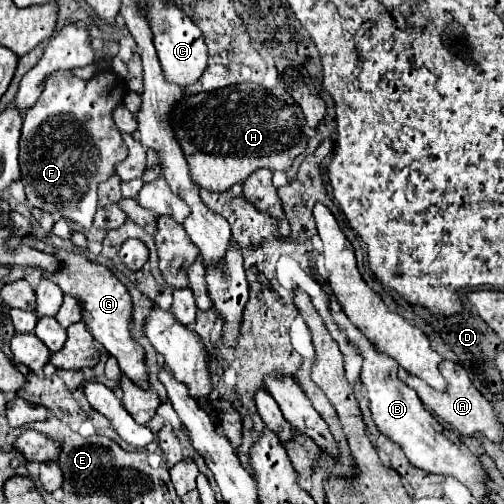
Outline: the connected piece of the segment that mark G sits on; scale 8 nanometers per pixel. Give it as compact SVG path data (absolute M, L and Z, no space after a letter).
M8 238L6 240L6 248L12 252L16 250L18 246L30 246L30 248L36 248L36 250L42 250L42 252L50 252L54 254L58 260L60 260L60 268L56 272L46 272L42 270L42 276L48 278L50 282L58 284L62 288L64 294L68 296L74 296L80 300L80 306L82 306L82 318L84 318L84 324L88 328L88 332L94 336L94 340L98 340L120 364L120 370L132 378L134 382L144 382L146 380L146 366L144 366L144 352L142 348L136 346L134 338L130 336L130 310L132 310L132 300L130 300L130 294L126 290L126 286L106 268L106 266L100 266L100 264L94 264L90 262L86 256L78 256L78 254L72 254L64 248L54 248L54 246L48 246L36 238Z

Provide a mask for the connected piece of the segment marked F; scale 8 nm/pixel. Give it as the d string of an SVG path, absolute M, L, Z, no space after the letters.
M110 70L98 72L92 80L80 80L72 72L54 72L30 112L24 114L20 138L20 172L26 186L26 198L34 208L64 216L82 228L92 226L96 212L96 188L114 174L114 164L126 158L126 146L112 120L112 110L122 102L126 84Z

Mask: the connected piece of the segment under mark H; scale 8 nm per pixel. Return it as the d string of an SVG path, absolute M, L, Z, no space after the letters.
M252 82L220 88L214 92L200 92L192 96L184 96L174 104L174 110L170 114L170 124L174 130L174 136L178 144L182 146L182 152L186 156L192 182L200 188L224 192L232 184L238 184L246 180L252 172L258 168L268 170L288 170L292 160L306 150L308 138L304 134L304 114L300 106L290 98L290 94L282 88L262 88Z

